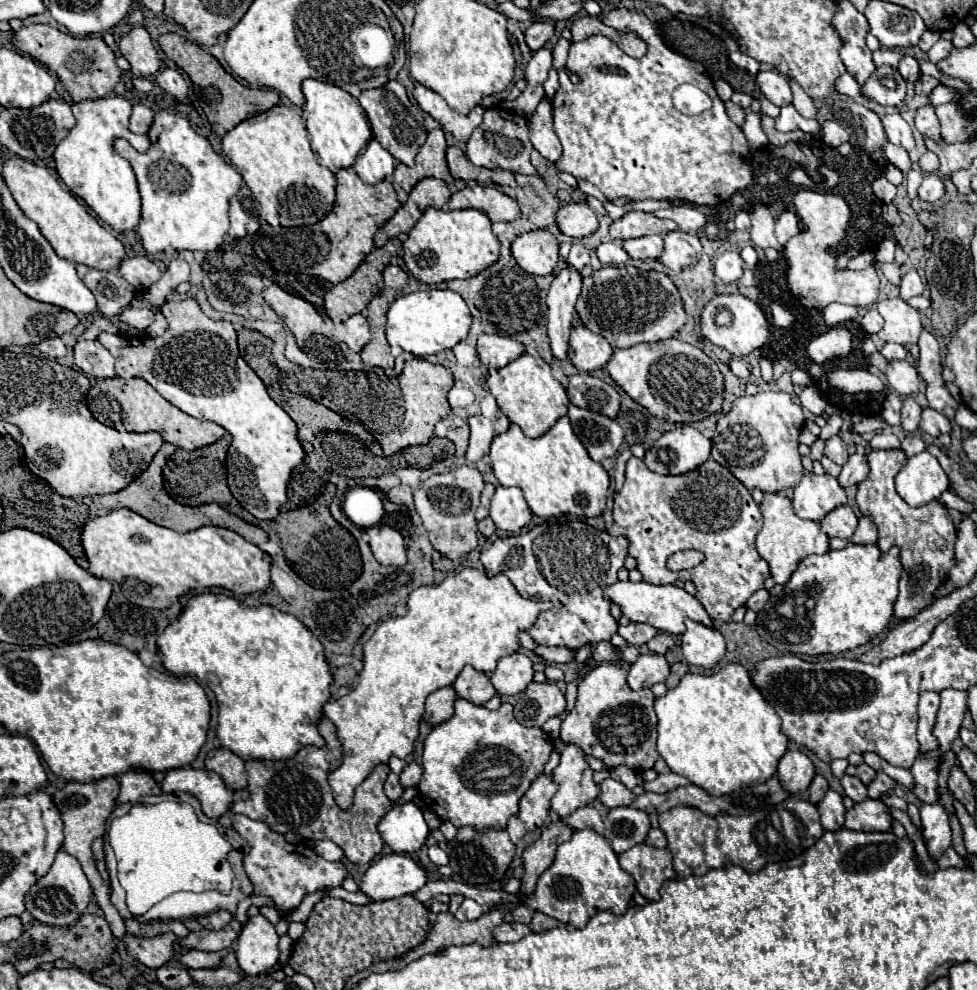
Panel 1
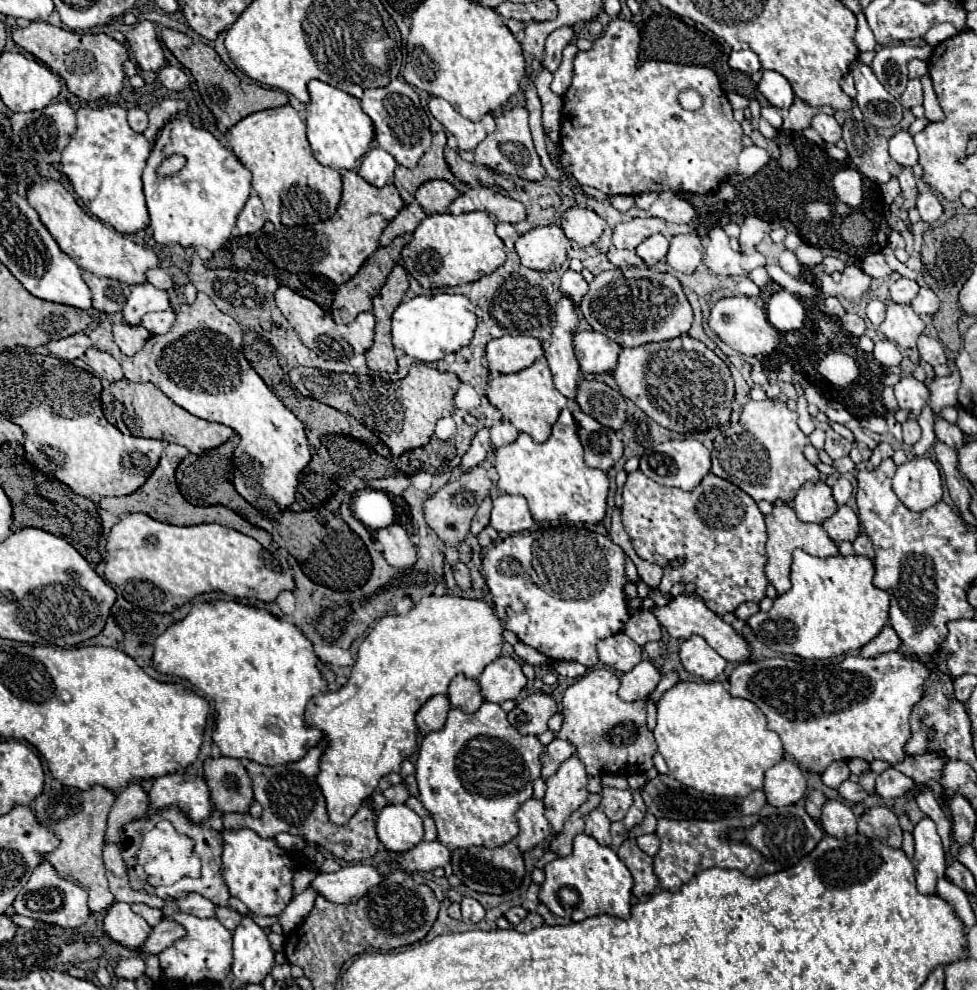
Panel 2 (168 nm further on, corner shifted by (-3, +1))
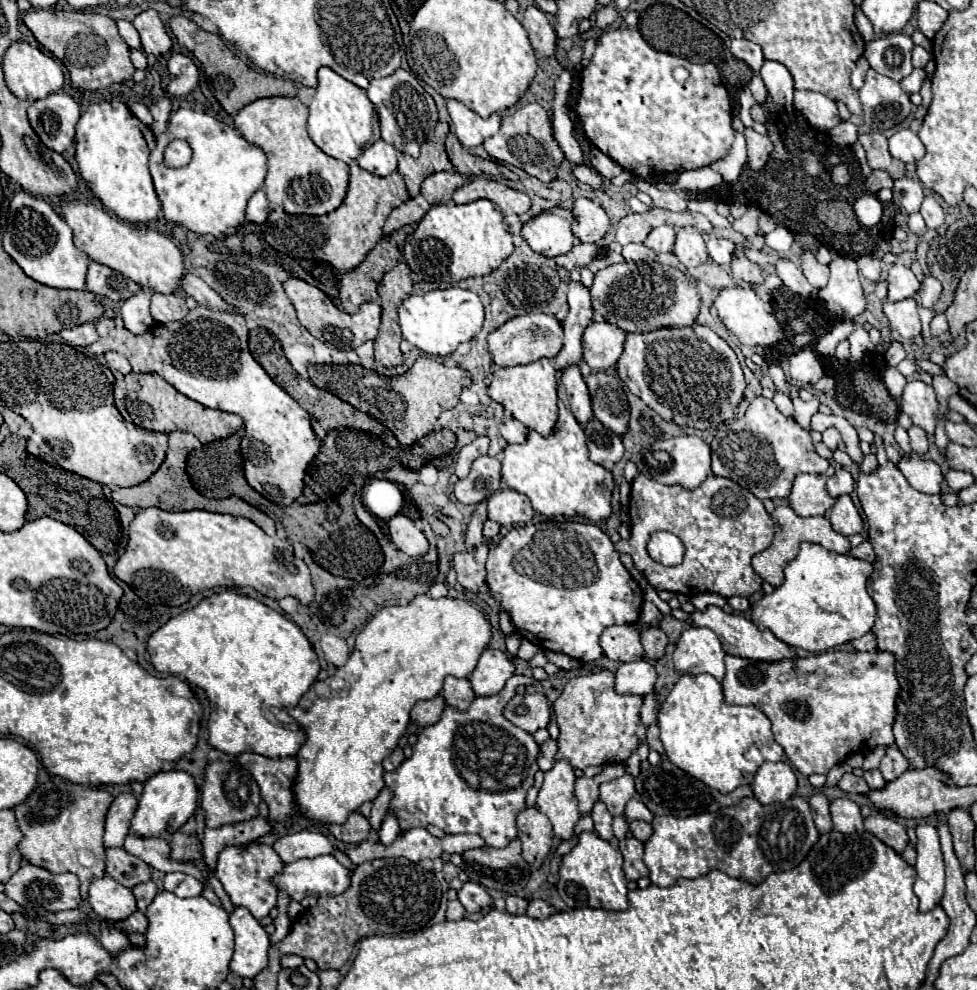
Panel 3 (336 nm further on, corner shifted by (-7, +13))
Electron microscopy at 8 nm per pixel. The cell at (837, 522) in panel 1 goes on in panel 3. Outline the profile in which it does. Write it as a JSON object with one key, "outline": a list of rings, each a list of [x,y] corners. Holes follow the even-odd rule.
{"outline":[[[840,495],[836,499],[836,503],[832,505],[830,513],[830,523],[832,523],[832,529],[840,535],[856,535],[856,533],[862,533],[862,517],[858,513],[858,509],[854,507],[850,495]]]}

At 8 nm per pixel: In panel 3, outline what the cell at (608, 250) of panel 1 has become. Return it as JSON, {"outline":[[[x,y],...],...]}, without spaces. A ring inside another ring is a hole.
{"outline":[[[631,243],[623,247],[622,256],[626,261],[647,262],[650,261],[655,253],[643,243]]]}

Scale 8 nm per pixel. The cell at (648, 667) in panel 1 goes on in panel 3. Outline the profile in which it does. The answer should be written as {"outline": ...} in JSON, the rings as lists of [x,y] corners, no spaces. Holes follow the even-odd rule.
{"outline":[[[640,659],[632,663],[622,663],[616,671],[614,691],[620,695],[648,695],[656,683],[656,671],[650,661]]]}

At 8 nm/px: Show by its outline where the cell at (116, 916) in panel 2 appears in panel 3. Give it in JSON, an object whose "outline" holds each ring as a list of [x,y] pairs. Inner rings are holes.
{"outline":[[[108,875],[90,883],[88,903],[98,917],[108,921],[124,921],[136,911],[136,899],[132,897],[132,891],[112,881]]]}

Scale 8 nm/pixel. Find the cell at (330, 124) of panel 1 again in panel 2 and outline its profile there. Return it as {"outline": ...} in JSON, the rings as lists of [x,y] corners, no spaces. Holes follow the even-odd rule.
{"outline":[[[318,79],[308,83],[308,93],[310,93],[310,103],[306,105],[308,109],[308,141],[312,145],[314,157],[330,167],[330,169],[358,169],[370,143],[374,139],[374,125],[372,119],[362,111],[360,101],[328,83],[322,83]]]}

